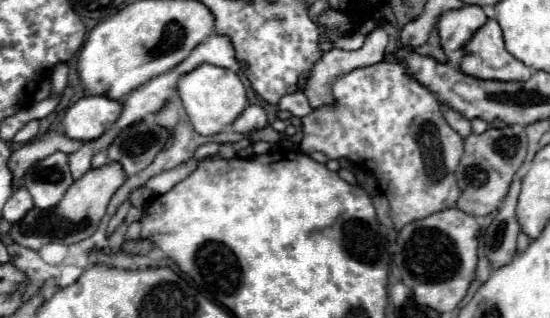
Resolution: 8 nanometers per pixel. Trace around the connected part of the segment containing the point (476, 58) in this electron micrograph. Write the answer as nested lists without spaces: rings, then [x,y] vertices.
[[[488,19],[466,47],[464,67],[466,75],[496,81],[524,81],[534,73],[522,61],[504,49],[502,29],[494,19]]]

